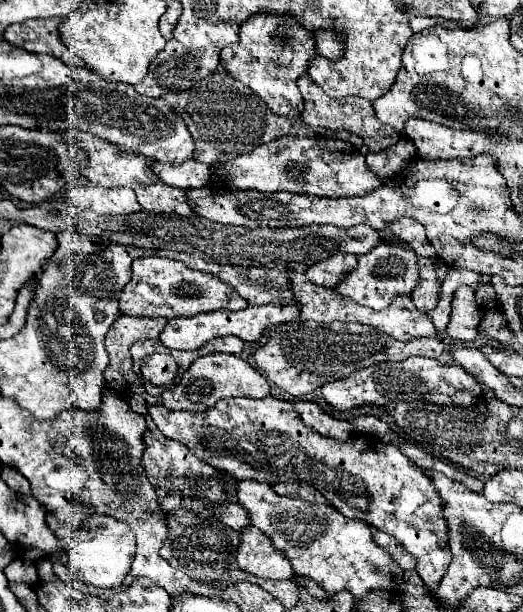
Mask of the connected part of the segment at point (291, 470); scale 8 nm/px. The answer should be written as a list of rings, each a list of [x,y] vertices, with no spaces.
[[[234,397],[222,399],[214,407],[204,413],[190,413],[190,411],[168,411],[164,405],[150,407],[150,417],[160,429],[160,433],[168,439],[184,443],[194,455],[216,469],[226,469],[238,481],[242,479],[256,479],[262,483],[280,483],[280,481],[298,481],[314,485],[332,507],[336,507],[348,519],[360,519],[368,525],[394,535],[398,543],[418,559],[418,573],[424,583],[434,589],[440,585],[448,563],[452,561],[452,553],[448,547],[448,533],[446,533],[446,519],[444,519],[444,499],[436,491],[430,477],[424,475],[420,467],[410,463],[400,449],[394,445],[386,445],[374,441],[368,435],[356,435],[346,443],[328,439],[310,427],[306,427],[296,415],[294,407],[278,397],[264,397],[264,399],[248,399],[248,397]]]

